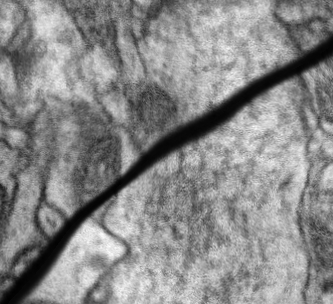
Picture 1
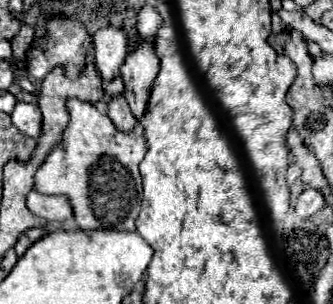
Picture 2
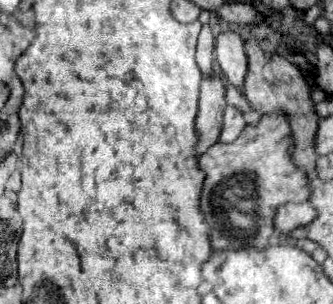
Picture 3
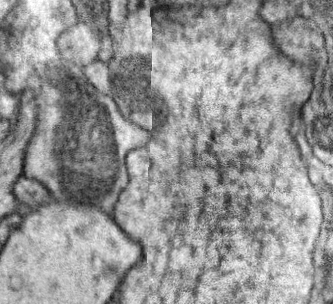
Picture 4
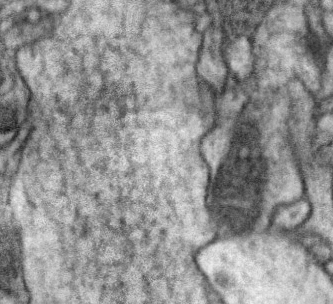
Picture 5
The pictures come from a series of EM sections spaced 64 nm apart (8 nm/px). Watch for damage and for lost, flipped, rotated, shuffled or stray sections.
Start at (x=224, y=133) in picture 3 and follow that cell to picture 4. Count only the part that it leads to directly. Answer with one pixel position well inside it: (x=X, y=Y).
(x=97, y=72)

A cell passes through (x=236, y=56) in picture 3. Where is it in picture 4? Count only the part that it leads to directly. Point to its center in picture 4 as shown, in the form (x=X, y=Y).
(x=80, y=45)

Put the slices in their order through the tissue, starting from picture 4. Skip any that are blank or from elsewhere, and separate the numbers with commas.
4, 1, 5, 2, 3

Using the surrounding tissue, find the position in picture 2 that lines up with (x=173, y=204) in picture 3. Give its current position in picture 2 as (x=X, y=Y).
(x=166, y=197)

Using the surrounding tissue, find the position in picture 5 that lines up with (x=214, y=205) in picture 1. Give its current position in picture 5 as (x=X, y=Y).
(x=101, y=220)

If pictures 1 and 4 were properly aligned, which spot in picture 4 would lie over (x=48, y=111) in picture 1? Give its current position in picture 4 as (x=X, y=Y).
(x=39, y=77)

